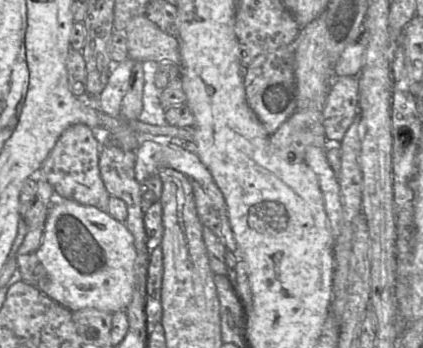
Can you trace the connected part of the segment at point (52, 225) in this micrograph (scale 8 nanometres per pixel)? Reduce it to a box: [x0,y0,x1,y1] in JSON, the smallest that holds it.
[36,198,136,313]

